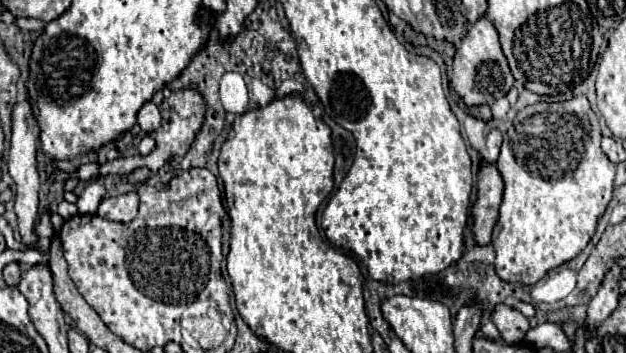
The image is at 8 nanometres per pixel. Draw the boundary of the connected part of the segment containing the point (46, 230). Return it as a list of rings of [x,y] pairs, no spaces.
[[[48,213],[40,217],[40,223],[36,225],[36,231],[38,231],[38,237],[40,237],[36,247],[38,249],[48,249],[50,247],[50,237],[52,237],[52,223],[50,223]]]

